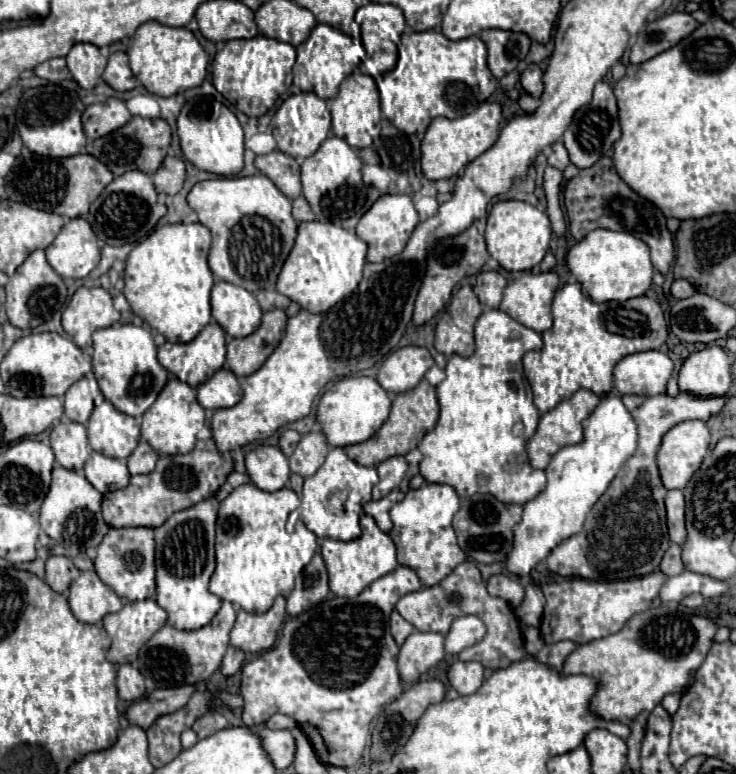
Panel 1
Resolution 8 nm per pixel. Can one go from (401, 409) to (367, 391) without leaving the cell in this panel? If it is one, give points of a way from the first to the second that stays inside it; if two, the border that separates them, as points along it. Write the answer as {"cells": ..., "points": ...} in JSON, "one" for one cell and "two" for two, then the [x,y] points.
{"cells":"two","points":[[344,448],[346,445],[363,443],[365,440],[370,439],[376,431],[380,430],[380,427],[389,417],[393,401],[392,395]]}

